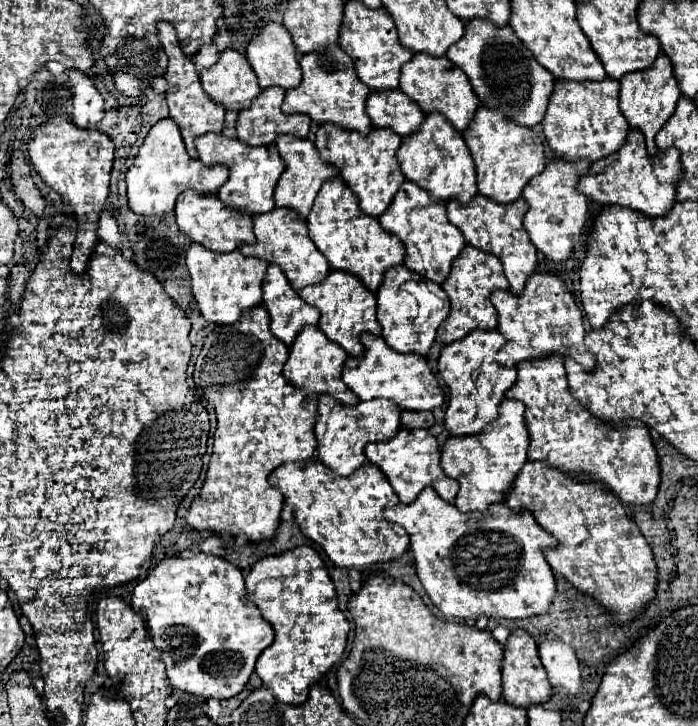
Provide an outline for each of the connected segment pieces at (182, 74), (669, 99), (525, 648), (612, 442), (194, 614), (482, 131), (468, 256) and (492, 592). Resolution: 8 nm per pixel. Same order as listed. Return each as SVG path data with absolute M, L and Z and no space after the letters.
M160 21L156 25L156 29L158 29L160 43L164 47L164 53L168 55L168 69L166 69L168 91L166 91L166 101L168 101L168 107L170 107L170 117L178 123L182 139L186 143L186 151L194 159L194 157L198 157L196 147L194 147L194 139L198 135L204 135L204 133L220 133L222 125L224 125L224 109L216 101L210 101L210 97L206 97L206 93L202 91L200 77L198 77L198 73L194 69L194 63L180 49L174 25L170 25L168 21Z
M658 55L656 63L650 65L650 69L642 69L642 71L634 71L634 73L626 73L626 77L620 79L620 109L626 117L626 121L630 123L632 129L640 129L646 137L646 145L648 145L648 153L656 155L658 147L654 143L656 133L662 129L662 125L670 119L670 115L676 109L676 103L682 95L682 91L678 89L678 81L674 79L672 73L672 63L666 55Z
M516 629L510 633L508 643L504 645L504 657L502 657L502 697L504 701L516 705L516 707L528 707L532 703L546 703L550 699L552 687L548 683L546 669L538 657L538 647L530 633Z
M562 357L526 361L526 365L516 365L516 369L518 379L506 391L506 397L520 399L526 405L524 423L530 435L530 461L548 461L552 467L570 475L586 473L588 477L580 479L592 479L606 485L622 503L648 505L654 501L660 485L660 469L646 425L634 419L610 425L588 413L588 409L584 409L568 389Z
M216 555L164 559L134 587L132 607L146 619L148 637L160 649L172 687L206 699L238 695L258 655L274 641L272 625L248 599L240 569Z
M486 105L478 107L472 123L464 131L464 139L476 163L480 195L498 203L512 203L522 195L524 185L544 169L544 149L542 145L536 145L532 137L532 129L522 129L522 125L506 121L502 113L486 109Z
M466 247L452 263L452 271L448 279L442 283L442 289L448 293L450 299L450 315L438 327L438 337L448 345L462 337L466 337L474 329L496 329L498 327L498 313L490 303L492 289L508 289L508 279L504 275L502 263L496 255L478 251L476 247Z
M426 487L410 505L398 503L384 511L386 519L400 523L410 535L410 547L416 559L418 577L442 615L474 623L480 615L496 619L524 619L544 613L556 593L554 573L544 557L544 549L554 547L556 541L546 533L530 513L514 513L506 503L494 505L490 513L462 513L448 501L442 501L434 489Z

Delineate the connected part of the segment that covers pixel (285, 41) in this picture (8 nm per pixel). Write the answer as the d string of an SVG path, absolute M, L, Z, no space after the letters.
M268 23L264 25L258 35L254 35L246 47L248 63L252 65L254 73L258 75L258 83L262 89L280 85L282 89L292 89L300 85L300 65L298 65L298 51L294 49L294 41L290 31L282 23Z

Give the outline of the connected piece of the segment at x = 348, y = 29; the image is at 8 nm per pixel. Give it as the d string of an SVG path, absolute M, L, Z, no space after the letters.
M346 1L338 43L354 59L354 67L360 81L366 83L372 91L398 89L400 67L412 59L412 51L402 47L398 41L396 27L390 13L384 7L374 11L366 9L366 5L362 5L360 1Z

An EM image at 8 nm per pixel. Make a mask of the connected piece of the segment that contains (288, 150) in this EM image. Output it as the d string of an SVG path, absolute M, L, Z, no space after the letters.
M278 137L276 141L278 149L280 149L280 155L282 159L286 161L286 171L282 173L282 177L278 179L278 185L276 185L276 193L274 193L274 199L276 199L276 205L282 207L290 207L294 209L296 213L300 213L300 217L306 217L312 209L312 203L316 199L316 193L318 189L322 187L322 183L330 177L336 177L338 175L338 169L334 165L328 165L328 163L322 163L320 161L320 153L318 149L314 147L312 141L308 139L300 139L300 137Z

